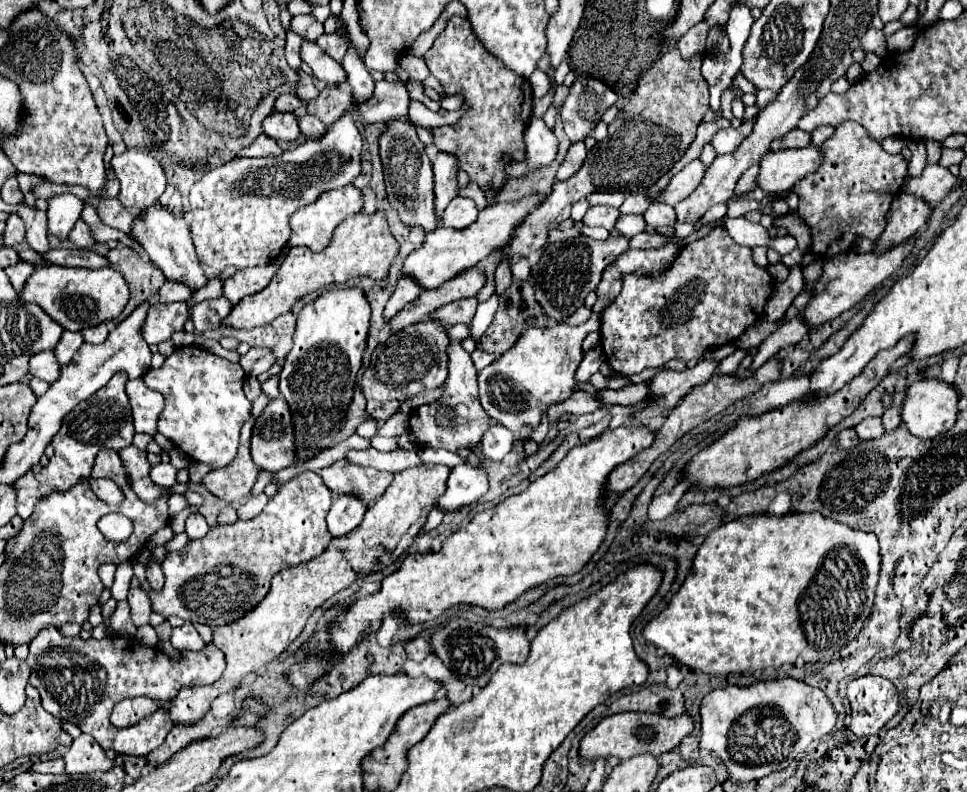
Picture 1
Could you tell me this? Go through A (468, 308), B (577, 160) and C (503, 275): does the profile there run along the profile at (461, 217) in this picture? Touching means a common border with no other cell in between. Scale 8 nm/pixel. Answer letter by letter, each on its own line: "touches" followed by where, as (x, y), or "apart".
A: apart
B: apart
C: apart

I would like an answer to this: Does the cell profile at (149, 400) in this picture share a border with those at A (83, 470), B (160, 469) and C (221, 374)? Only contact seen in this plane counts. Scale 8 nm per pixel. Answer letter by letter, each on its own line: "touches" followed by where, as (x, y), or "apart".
A: touches (129, 405)
B: apart
C: touches (161, 395)

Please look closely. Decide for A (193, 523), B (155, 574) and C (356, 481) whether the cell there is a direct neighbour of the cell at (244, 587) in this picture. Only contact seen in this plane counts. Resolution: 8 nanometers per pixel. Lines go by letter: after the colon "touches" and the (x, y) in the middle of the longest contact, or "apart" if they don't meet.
A: touches (200, 537)
B: touches (164, 579)
C: touches (324, 483)

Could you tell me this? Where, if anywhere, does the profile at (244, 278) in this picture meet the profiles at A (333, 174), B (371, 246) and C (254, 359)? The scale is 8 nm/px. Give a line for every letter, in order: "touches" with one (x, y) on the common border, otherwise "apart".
A: touches (258, 266)
B: touches (260, 289)
C: apart

